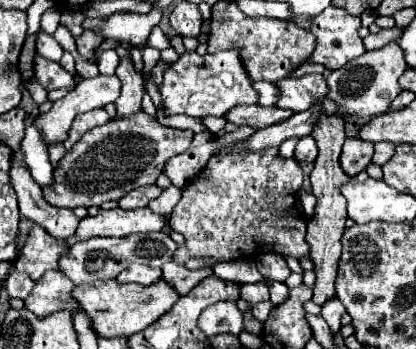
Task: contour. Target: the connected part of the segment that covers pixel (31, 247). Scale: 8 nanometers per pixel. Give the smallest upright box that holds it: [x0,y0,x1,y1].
[16,225,68,283]

